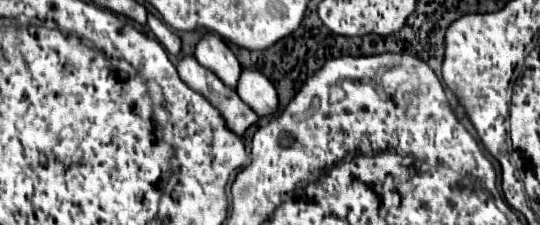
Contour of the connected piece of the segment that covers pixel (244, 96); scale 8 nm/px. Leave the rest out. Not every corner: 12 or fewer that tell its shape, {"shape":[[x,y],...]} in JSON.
{"shape":[[243,68],[237,92],[257,116],[277,112],[273,84]]}

